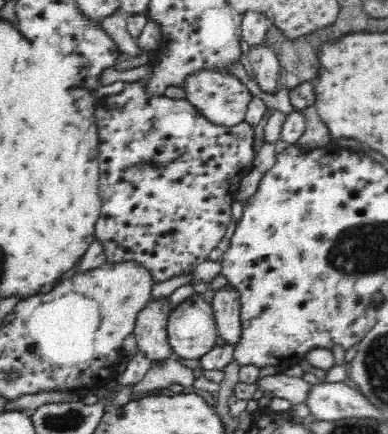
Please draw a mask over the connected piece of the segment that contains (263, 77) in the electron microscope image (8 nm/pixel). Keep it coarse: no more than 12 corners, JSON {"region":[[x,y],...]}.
{"region":[[263,42],[250,47],[254,80],[264,93],[279,90],[280,61]]}

